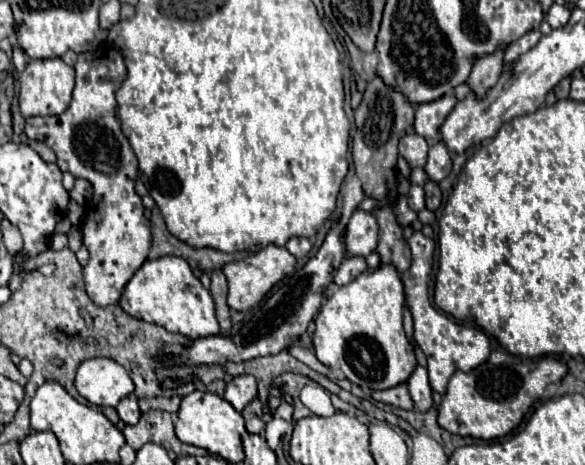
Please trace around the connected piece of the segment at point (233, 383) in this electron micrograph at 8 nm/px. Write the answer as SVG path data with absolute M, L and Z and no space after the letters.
M236 376L226 384L226 392L224 398L238 410L242 412L242 408L256 398L256 380L252 376Z

